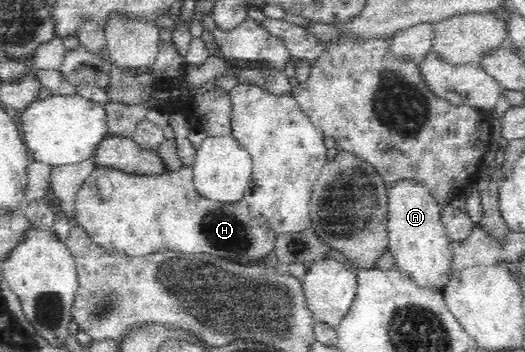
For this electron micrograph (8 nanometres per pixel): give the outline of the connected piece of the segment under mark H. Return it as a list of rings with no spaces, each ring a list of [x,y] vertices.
[[[96,164],[73,198],[74,221],[88,230],[91,241],[128,254],[140,255],[160,250],[212,254],[240,267],[258,267],[265,266],[266,257],[276,249],[279,233],[272,228],[266,214],[254,214],[244,197],[215,200],[202,195],[195,186],[192,166],[183,166],[178,171],[167,171],[160,175],[136,175],[109,167],[108,164]]]

